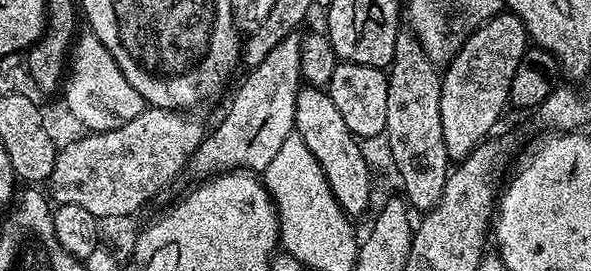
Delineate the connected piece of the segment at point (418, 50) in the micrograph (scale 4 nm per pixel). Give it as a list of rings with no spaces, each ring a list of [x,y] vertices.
[[[410,28],[399,31],[397,48],[393,48],[393,60],[387,74],[387,83],[389,108],[385,139],[387,138],[387,146],[391,149],[391,162],[403,181],[402,193],[406,201],[414,209],[416,206],[419,212],[426,212],[435,207],[437,200],[441,200],[441,192],[445,192],[445,180],[449,173],[445,135],[441,132],[443,79],[436,63],[431,61],[421,40]]]

